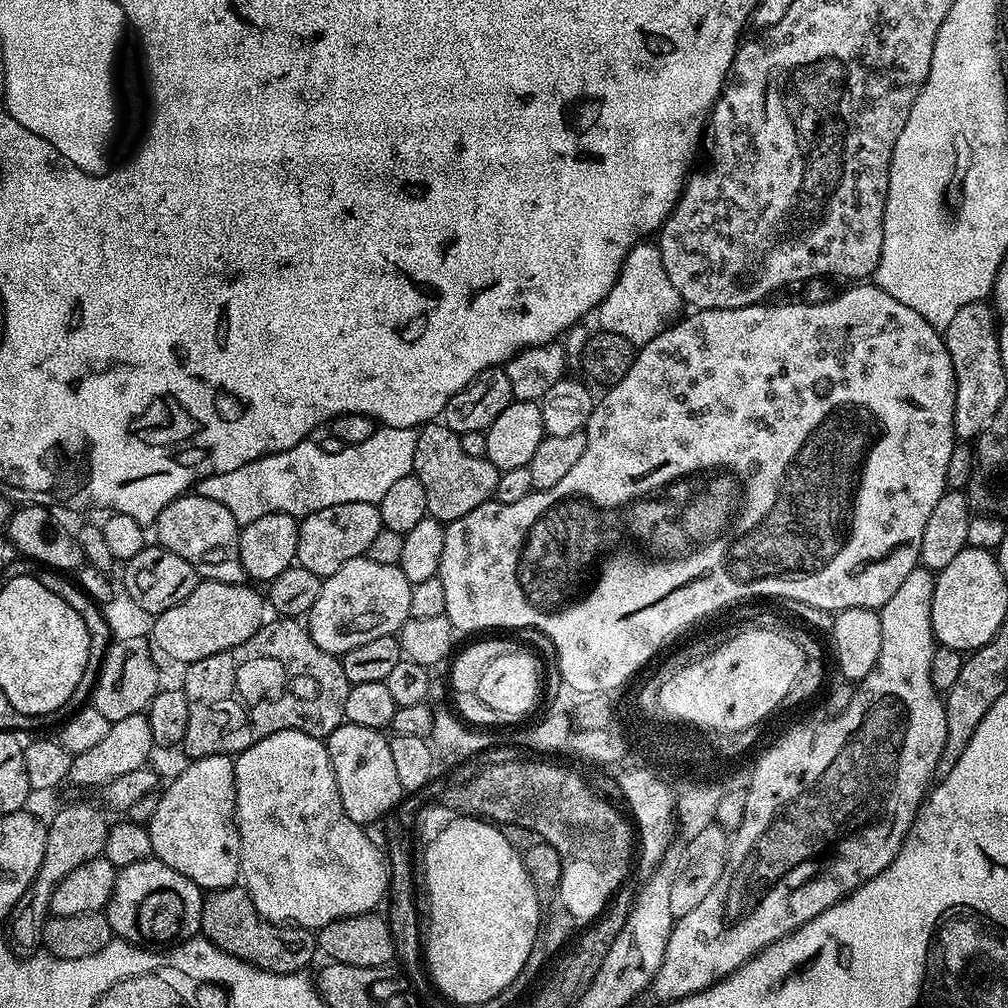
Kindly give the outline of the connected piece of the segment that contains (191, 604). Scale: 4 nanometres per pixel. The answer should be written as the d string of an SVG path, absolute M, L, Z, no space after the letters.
M201 579L195 590L178 606L170 606L170 610L153 619L156 621L152 624L151 643L159 651L161 648L170 659L177 660L180 666L187 666L246 642L246 638L254 635L265 619L261 593L259 596L248 587L247 583L227 584Z

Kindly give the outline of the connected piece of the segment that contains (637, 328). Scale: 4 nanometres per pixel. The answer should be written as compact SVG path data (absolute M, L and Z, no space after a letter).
M641 242L631 248L626 254L623 264L620 265L620 273L606 298L600 304L598 315L600 315L599 327L610 334L622 334L626 342L637 346L650 342L669 323L670 318L675 317L676 311L682 308L682 301L678 290L674 290L674 282L666 278L666 266L662 266L662 254L659 247L652 242Z

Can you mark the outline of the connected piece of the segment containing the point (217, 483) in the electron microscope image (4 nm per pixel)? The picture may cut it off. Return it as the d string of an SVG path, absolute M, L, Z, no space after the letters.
M380 426L374 434L370 434L370 438L366 438L366 442L347 445L340 454L326 454L319 443L307 439L290 450L275 452L246 466L238 466L238 470L197 480L194 492L197 496L222 502L222 506L234 514L236 523L241 526L254 522L254 518L262 518L262 514L275 512L303 518L314 510L326 510L326 506L339 506L342 502L379 505L382 494L386 494L394 482L413 475L418 436L415 428Z

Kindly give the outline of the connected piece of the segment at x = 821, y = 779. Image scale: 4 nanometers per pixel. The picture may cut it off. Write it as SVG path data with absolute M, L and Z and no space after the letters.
M918 566L910 570L910 574L906 574L906 579L898 585L898 590L894 590L890 602L886 602L878 610L882 622L882 650L878 654L878 662L874 670L870 670L870 674L866 674L866 678L855 685L855 692L846 710L837 716L822 719L821 724L804 724L801 728L790 729L777 744L770 745L757 758L756 765L752 768L752 781L746 784L748 797L745 816L742 818L741 825L734 831L731 837L732 842L730 841L727 845L728 856L722 860L718 882L710 890L710 894L706 894L706 898L690 914L686 914L685 917L673 923L672 933L666 942L666 954L662 958L662 966L657 970L654 981L655 991L660 991L661 1001L681 1000L714 986L719 980L725 980L730 974L734 974L744 964L754 959L759 952L769 948L784 936L797 932L803 924L818 918L822 910L834 906L844 897L849 896L855 888L862 887L870 878L882 874L882 870L886 870L886 866L894 862L902 842L912 829L912 823L916 821L916 815L924 802L924 797L930 791L930 785L933 783L932 775L935 774L936 768L938 772L941 767L946 746L946 710L943 699L930 682L930 658L936 653L938 647L930 618L935 585L936 573L928 568Z

